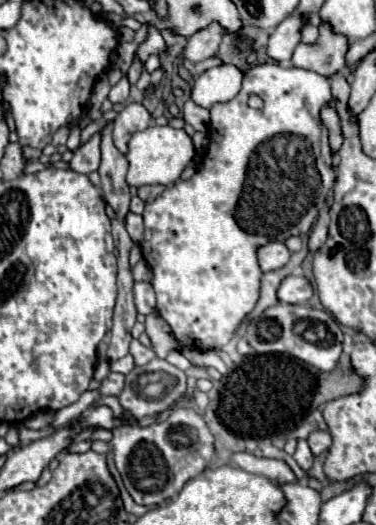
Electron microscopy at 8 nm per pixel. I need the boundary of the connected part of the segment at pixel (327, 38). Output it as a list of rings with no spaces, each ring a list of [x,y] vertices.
[[[319,25],[319,39],[315,45],[299,43],[291,63],[301,69],[317,71],[325,77],[333,75],[335,71],[341,71],[345,65],[345,53],[349,47],[349,41],[343,39],[343,35],[331,33],[327,25]]]

